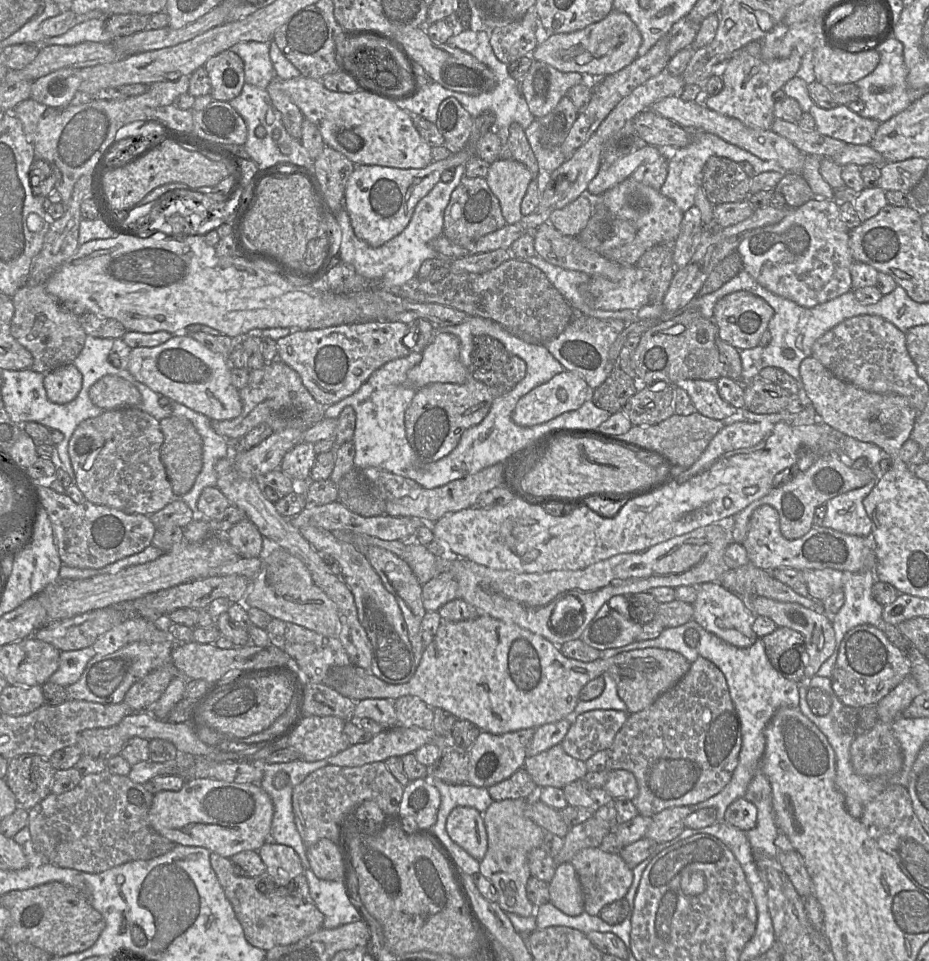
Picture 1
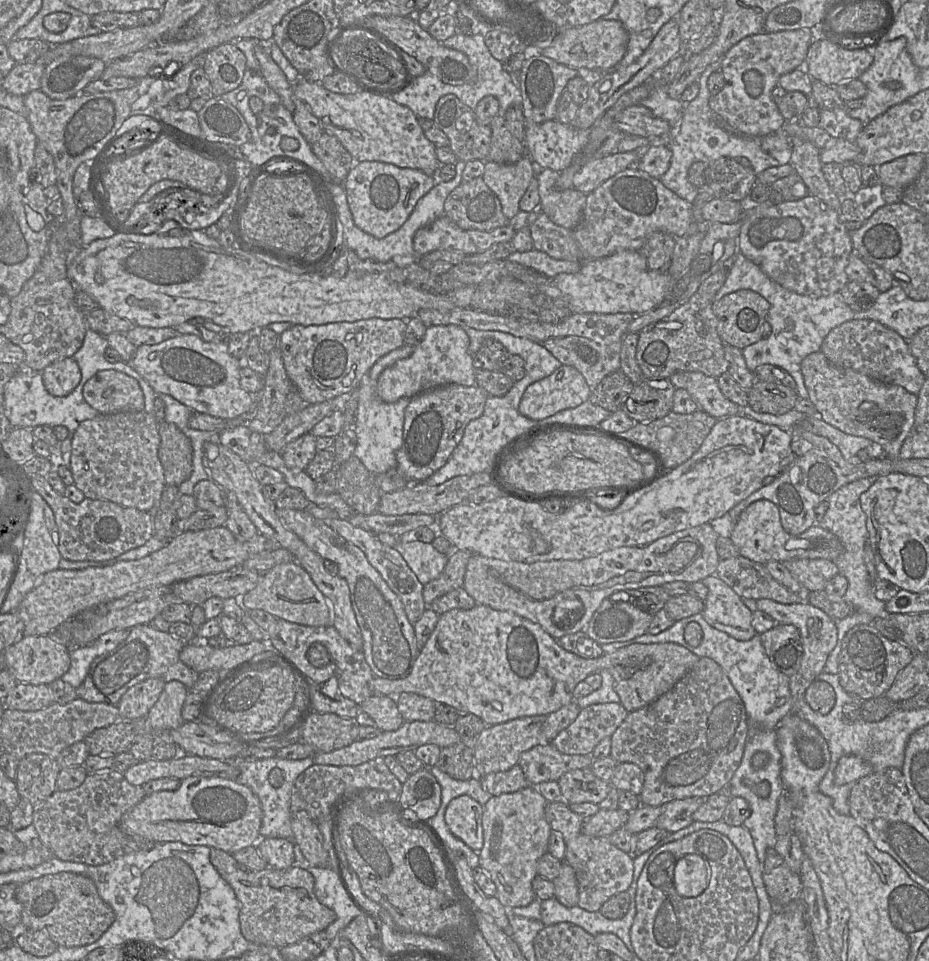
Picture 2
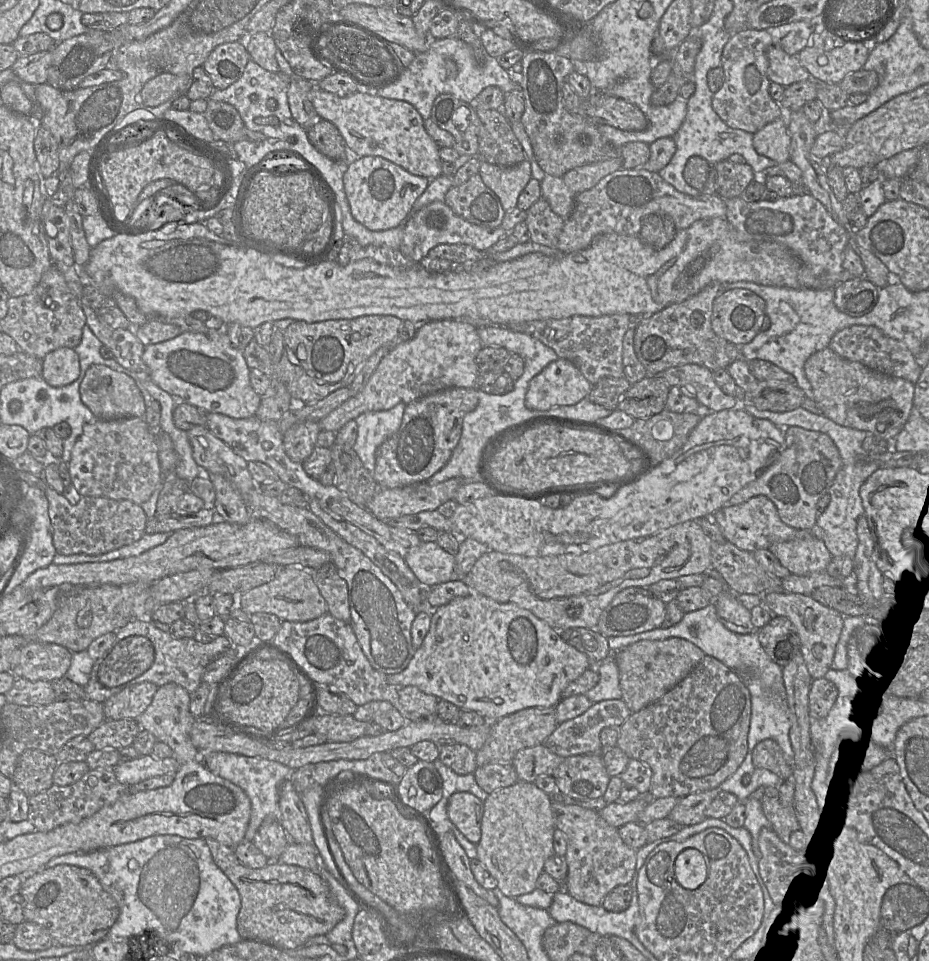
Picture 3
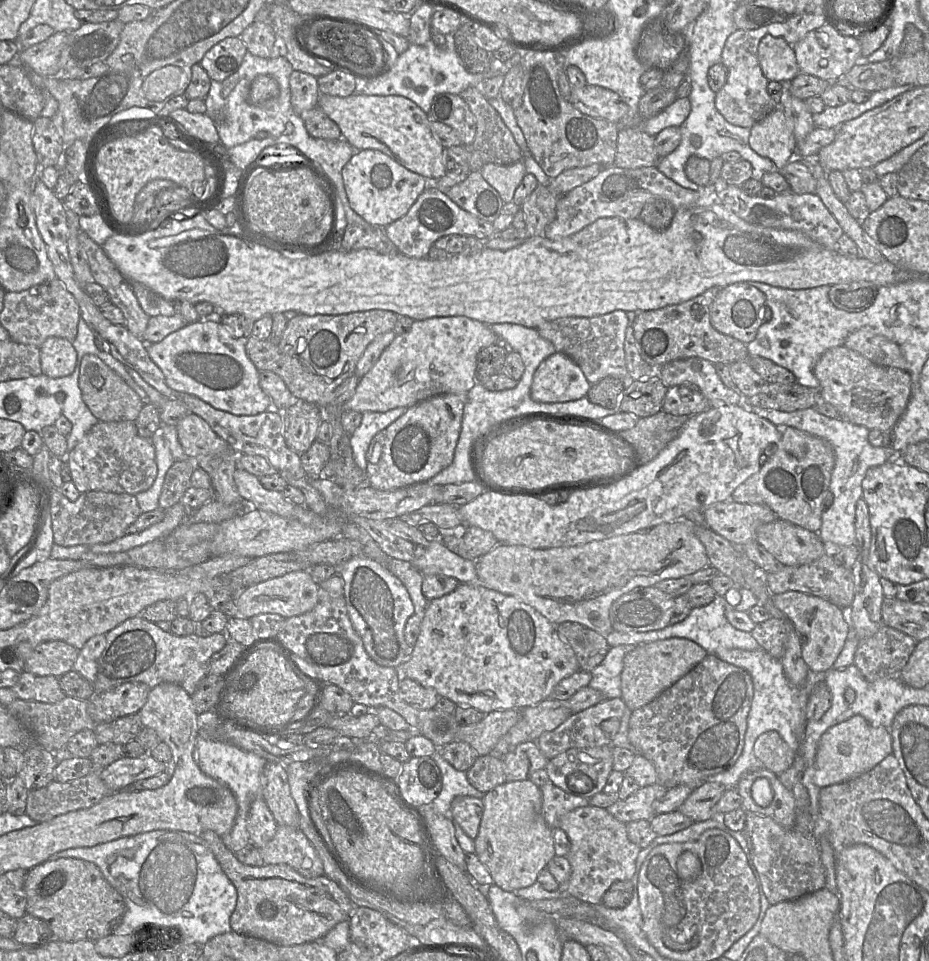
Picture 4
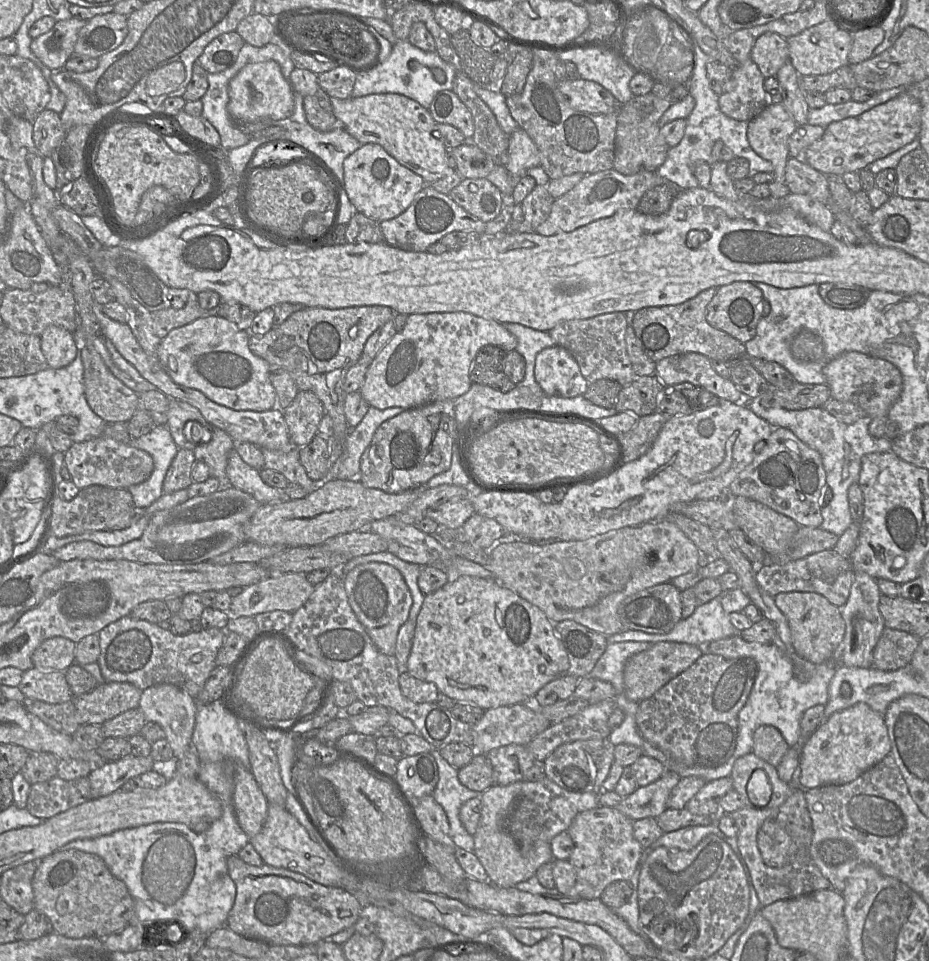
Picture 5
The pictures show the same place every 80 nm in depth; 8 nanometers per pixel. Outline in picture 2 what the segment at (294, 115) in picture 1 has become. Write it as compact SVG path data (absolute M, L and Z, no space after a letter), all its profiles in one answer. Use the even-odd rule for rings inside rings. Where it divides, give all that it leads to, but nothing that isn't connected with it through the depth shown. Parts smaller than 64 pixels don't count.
M260 41L255 48L255 57L260 65L260 73L280 98L280 102L291 113L295 110L293 84L290 83L271 56L271 41Z

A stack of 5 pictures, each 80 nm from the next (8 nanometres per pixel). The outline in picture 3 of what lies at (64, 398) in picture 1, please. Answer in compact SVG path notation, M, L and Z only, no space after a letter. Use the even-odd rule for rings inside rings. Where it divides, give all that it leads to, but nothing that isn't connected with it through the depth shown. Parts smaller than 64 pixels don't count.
M58 348L43 359L42 377L52 387L67 386L74 382L79 374L79 357L72 348Z

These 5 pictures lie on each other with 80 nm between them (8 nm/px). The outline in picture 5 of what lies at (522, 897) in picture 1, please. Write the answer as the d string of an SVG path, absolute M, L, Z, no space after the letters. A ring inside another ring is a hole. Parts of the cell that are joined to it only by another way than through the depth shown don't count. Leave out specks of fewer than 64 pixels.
M522 781L507 786L494 785L481 794L482 810L474 837L474 854L484 867L489 880L498 887L511 888L536 874L537 869L554 860L549 842L537 841L532 846L520 846L505 829L505 820L514 808Z

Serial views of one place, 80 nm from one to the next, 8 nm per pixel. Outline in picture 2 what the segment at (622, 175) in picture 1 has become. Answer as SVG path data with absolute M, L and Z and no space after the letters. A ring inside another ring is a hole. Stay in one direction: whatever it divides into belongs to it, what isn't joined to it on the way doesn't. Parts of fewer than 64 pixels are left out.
M645 149L591 159L575 174L574 188L589 194L609 178L634 166L642 156L643 150Z

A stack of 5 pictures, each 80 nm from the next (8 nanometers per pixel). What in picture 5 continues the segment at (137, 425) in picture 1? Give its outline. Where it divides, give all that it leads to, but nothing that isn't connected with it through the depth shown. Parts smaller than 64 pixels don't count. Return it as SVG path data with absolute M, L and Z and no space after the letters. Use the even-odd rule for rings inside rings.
M103 435L73 443L64 453L64 462L71 475L71 481L79 490L91 485L127 489L147 480L154 468L149 453Z

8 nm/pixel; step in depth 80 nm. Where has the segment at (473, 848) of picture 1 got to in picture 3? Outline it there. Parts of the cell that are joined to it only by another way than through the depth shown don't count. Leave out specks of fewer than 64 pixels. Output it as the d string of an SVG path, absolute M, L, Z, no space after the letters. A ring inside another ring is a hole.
M455 792L447 804L447 814L453 825L473 844L481 838L483 802L468 792Z

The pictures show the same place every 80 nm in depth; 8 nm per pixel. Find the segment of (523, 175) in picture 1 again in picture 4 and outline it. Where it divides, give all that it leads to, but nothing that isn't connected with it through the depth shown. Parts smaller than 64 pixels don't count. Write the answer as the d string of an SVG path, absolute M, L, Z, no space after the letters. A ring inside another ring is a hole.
M523 161L512 165L484 164L480 173L485 181L499 193L504 204L513 201L517 187L527 174Z

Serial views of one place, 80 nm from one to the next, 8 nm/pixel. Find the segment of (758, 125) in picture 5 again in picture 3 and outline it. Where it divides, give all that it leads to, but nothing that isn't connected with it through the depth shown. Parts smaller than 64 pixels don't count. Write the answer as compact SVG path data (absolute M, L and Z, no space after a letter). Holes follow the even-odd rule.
M785 116L776 119L753 134L753 147L777 164L790 160L791 138L786 126Z

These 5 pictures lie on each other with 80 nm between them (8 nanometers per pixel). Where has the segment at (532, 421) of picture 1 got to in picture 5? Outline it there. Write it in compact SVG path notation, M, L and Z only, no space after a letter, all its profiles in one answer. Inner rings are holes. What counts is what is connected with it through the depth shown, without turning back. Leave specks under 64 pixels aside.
M559 345L544 348L537 354L534 374L543 392L549 396L584 395L589 384L575 358Z

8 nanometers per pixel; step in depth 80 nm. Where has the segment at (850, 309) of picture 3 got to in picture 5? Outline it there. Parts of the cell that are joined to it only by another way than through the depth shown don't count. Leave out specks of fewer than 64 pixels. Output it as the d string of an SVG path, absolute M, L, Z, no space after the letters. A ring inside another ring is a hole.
M822 283L819 294L826 304L839 309L854 309L862 306L868 299L871 290L845 283Z

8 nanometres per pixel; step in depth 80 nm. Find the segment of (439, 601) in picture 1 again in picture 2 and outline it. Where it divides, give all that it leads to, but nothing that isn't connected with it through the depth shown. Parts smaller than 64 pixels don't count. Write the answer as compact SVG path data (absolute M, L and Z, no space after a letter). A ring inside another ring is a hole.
M455 550L449 557L443 572L423 587L423 599L429 606L435 599L463 587L467 563L473 554Z

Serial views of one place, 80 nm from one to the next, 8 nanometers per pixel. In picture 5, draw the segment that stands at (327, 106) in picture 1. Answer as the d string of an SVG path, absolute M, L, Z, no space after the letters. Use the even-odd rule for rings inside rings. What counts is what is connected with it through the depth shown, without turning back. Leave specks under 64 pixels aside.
M370 94L347 99L331 98L332 110L345 130L361 144L382 146L401 165L433 183L451 175L455 170L446 162L446 147L435 132L436 121L428 109L401 94Z

